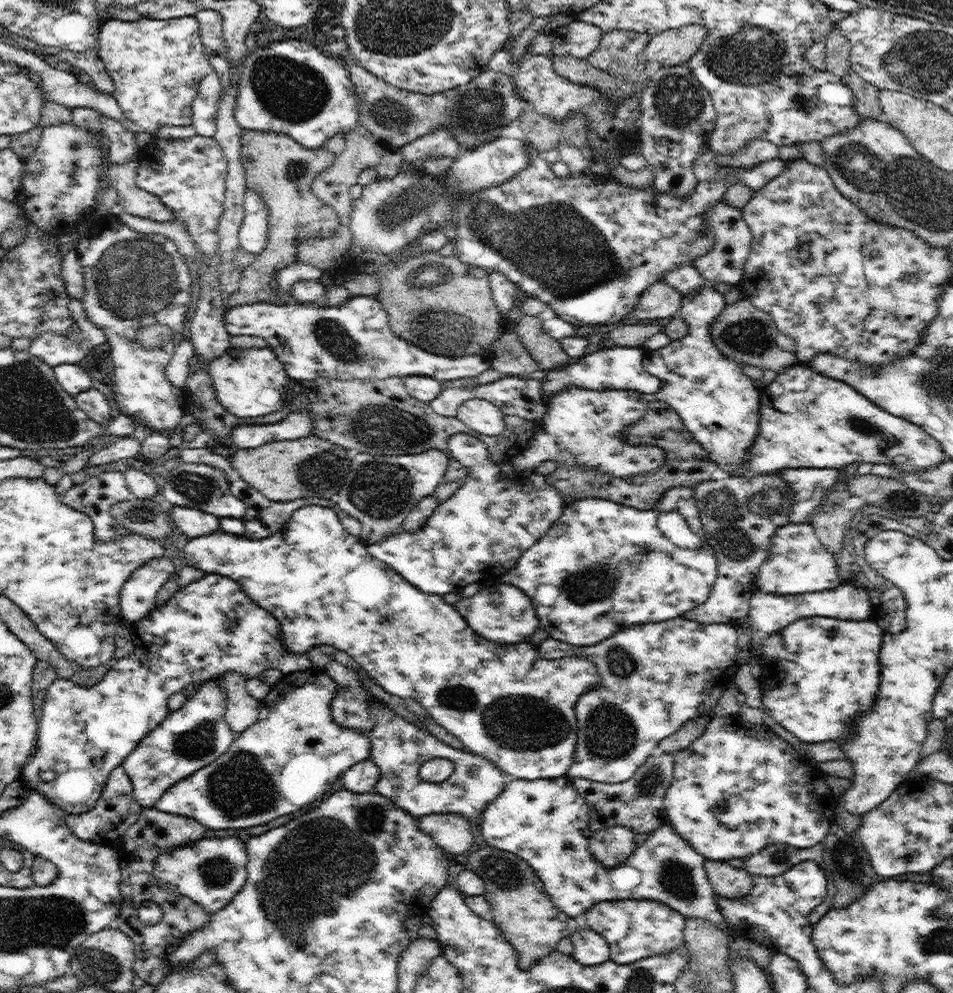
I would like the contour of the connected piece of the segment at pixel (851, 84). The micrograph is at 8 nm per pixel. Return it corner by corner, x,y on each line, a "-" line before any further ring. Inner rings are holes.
852,70
843,80
854,94
854,107
861,120
876,119
876,116
883,113
879,102
879,89
876,86
866,82

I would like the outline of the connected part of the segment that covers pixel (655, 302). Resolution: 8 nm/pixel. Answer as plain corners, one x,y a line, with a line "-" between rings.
663,280
655,282
640,295
629,318
634,321
648,319
666,322
679,312
682,299
680,292

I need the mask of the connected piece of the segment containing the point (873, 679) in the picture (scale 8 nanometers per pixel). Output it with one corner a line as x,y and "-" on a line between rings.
814,616
814,620
796,620
792,624
788,624
786,628
783,628
780,632
775,632
761,642
761,651
759,656
756,658
759,663
763,666
762,674
760,674
760,679
757,680
760,684
760,690
762,690
762,706
765,710
780,726
783,726
790,734
795,734
798,740
802,742
824,742
827,740
835,740
839,742
842,739
847,739
851,737
851,724
853,723
853,718
861,715
862,713
871,711
874,706
874,701
876,700
876,695
878,693
878,686
880,686
880,661
879,654
881,651
881,644
883,641
883,636
885,635
885,630
882,630
876,622
870,619
866,620
838,620
829,617
818,617

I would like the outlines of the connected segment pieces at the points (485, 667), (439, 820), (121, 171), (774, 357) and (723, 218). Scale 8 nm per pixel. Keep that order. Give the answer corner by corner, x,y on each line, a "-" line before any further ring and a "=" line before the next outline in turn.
319,502
303,506
295,510
290,520
282,527
282,530
272,536
267,536
266,540
250,539
242,535
231,535
218,529
216,532
197,536
191,539
180,539
177,548
184,552
183,558
188,561
187,565
195,569
201,569
207,574
216,574
226,576
234,580
236,584
244,588
246,593
256,605
264,611
270,612
281,628
281,640
285,642
285,649
290,652
307,653
310,648
320,644
330,644
337,650
347,652
367,674
373,678
378,686
391,695
400,698
413,698
420,702
427,710
427,714
435,720
440,726
447,729
461,740
465,750
479,754
488,760
491,760
503,773
512,774
518,779
553,779
565,776
567,770
572,766
575,759
575,750
577,743
578,721
575,715
575,706
578,698
582,694
594,690
600,686
602,677
599,675
597,666
587,658
580,656
568,656
562,660
544,660
538,658
536,648
530,640
522,641
516,644
503,644
486,640
466,623
466,620
456,612
454,606
444,602
442,596
431,595
421,592
410,582
407,582
398,572
394,571
386,563
377,560
368,553
367,544
358,536
354,536
343,527
338,518
338,513
332,509
328,502
=
440,813
417,817
420,831
425,832
445,852
462,854
470,848
477,829
461,814
=
138,152
128,162
124,164
116,164
111,160
107,166
108,185
114,186
119,194
118,199
122,201
122,208
127,214
148,218
156,222
168,222
174,219
174,214
159,200
159,198
151,192
146,192
137,185
136,177
139,171
=
744,298
736,303
726,305
718,315
718,318
713,321
710,329
714,345
720,349
719,351
724,356
740,364
758,364
758,368
769,368
779,373
786,367
797,364
798,360
795,353
782,351
778,348
775,340
777,332
778,330
772,317
=
724,199
714,204
714,208
705,215
705,219
709,232
715,238
715,243
710,252
695,258
692,264
709,284
725,282
734,286
742,280
746,261
752,248
753,234
750,227
743,219
742,210
726,204

